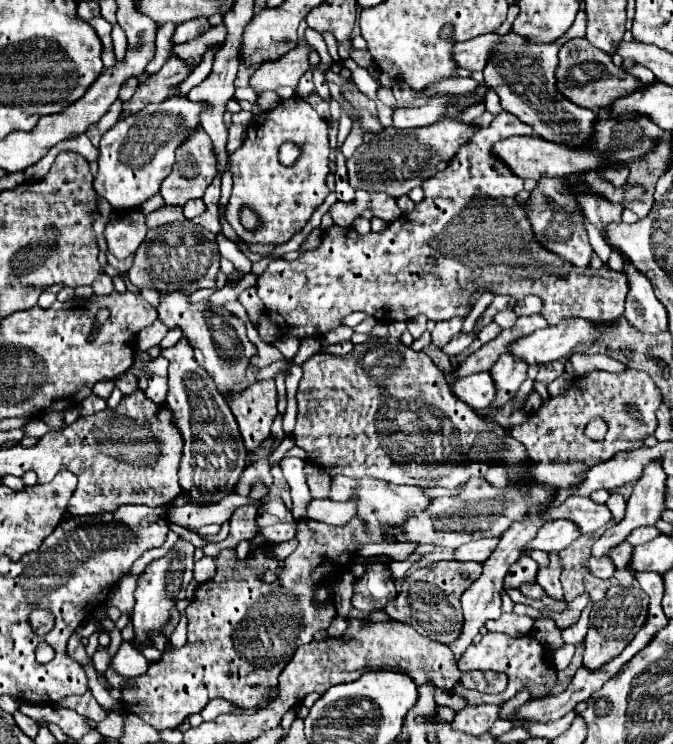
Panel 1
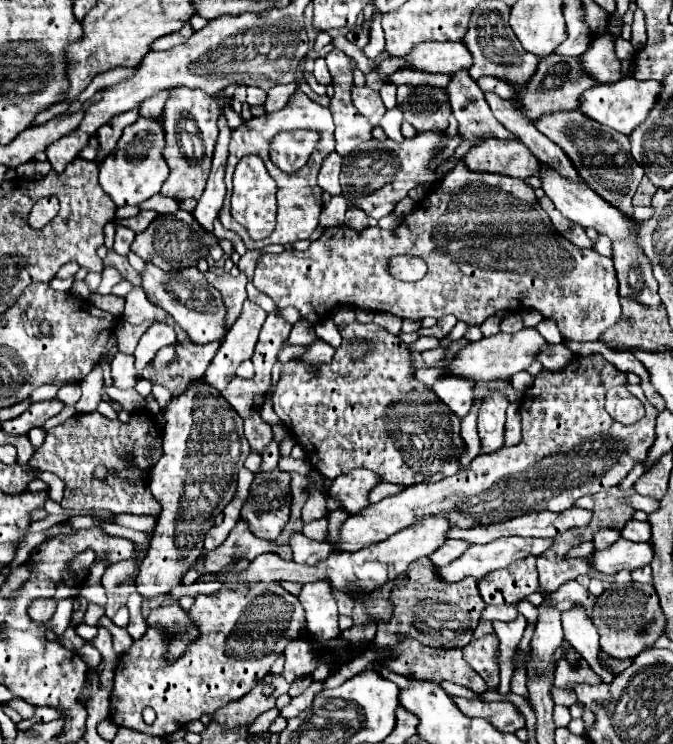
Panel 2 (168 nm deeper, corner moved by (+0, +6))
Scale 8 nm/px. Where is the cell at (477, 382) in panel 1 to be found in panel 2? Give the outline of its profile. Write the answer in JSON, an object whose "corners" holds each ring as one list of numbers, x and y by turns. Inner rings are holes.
{"corners":[[442,377,432,385,432,389,436,397,440,397,442,403,448,405,454,415,464,417,470,411,474,381,458,379,458,377]]}

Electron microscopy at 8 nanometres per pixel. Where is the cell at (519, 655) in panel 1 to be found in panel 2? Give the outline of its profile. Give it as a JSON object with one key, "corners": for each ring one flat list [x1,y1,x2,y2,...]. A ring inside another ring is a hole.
{"corners":[[486,635,482,639,472,639,462,651,464,651,464,659,488,683,488,689,498,689,500,677,498,677,498,665,494,661,494,653,498,651,498,637]]}

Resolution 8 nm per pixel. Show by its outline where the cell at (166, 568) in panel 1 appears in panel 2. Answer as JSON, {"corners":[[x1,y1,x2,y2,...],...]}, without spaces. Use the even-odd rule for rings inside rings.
{"corners":[[204,381,190,383,180,397,174,397,164,411,164,419,164,453,152,467,148,481,162,511,158,515,158,527,150,539,148,555,142,561,136,579,136,589,144,599,166,595,172,587,180,585,182,575,200,557,204,535,214,525,214,517,232,501,238,471,248,457,242,417,230,409,230,403,218,389]]}

